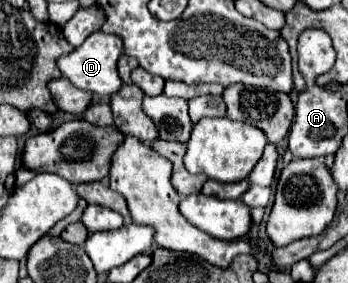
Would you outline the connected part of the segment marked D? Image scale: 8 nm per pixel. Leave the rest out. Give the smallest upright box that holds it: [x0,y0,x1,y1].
[57,32,123,96]

